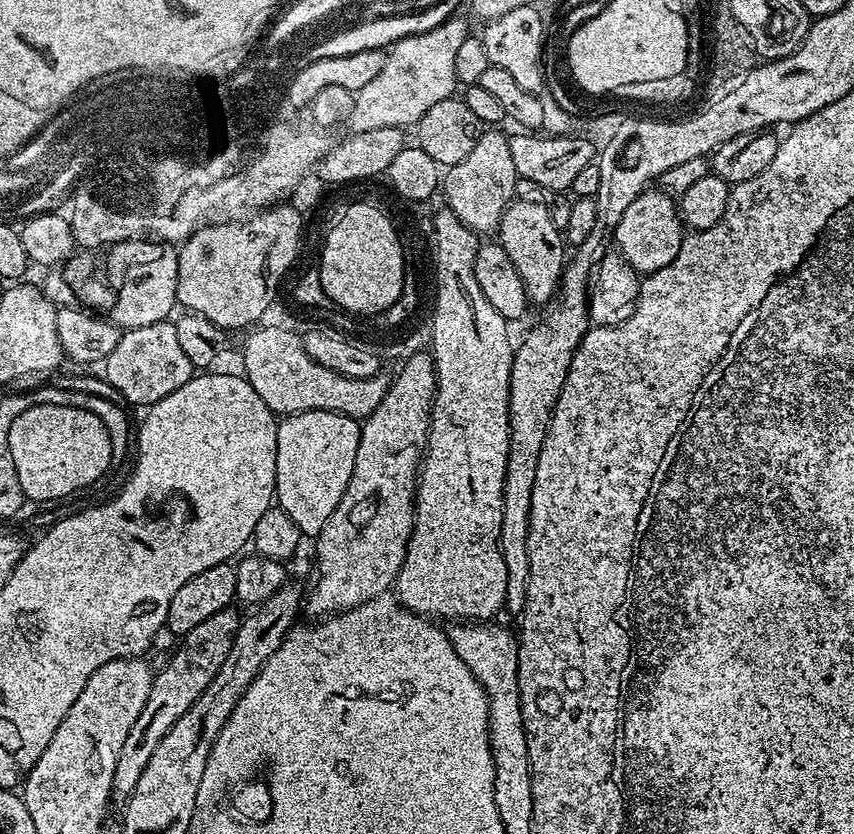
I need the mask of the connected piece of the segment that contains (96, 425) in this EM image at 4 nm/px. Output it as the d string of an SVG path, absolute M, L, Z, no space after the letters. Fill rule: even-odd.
M30 404L26 410L22 410L22 414L18 414L18 418L14 418L14 422L10 426L10 458L14 458L14 470L18 478L18 486L22 486L25 497L29 500L41 502L57 502L63 496L72 496L79 488L88 488L95 480L100 480L104 476L104 471L114 464L112 458L112 439L106 430L106 426L102 426L102 418L94 418L86 410L82 410L78 406L70 406L69 404Z

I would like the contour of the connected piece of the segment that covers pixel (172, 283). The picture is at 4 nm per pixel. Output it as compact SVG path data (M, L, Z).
M168 242L146 243L137 243L135 245L137 248L129 256L124 252L116 252L108 260L109 268L106 269L106 272L114 281L117 296L116 305L110 311L110 319L121 330L137 328L138 326L154 326L154 322L168 320L173 315L172 308L177 307L177 249Z

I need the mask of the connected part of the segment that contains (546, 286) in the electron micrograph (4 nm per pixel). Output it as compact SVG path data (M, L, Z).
M513 199L500 219L498 243L502 246L506 258L510 258L514 270L520 275L529 301L533 305L544 303L547 305L557 295L560 276L564 273L566 263L566 255L564 256L566 240L561 229L554 226L552 215L536 202Z

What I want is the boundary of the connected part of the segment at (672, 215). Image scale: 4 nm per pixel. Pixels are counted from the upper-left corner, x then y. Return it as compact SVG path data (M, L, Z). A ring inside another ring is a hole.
M645 190L635 196L630 206L626 206L626 214L622 214L622 222L618 222L616 227L614 241L625 262L637 274L647 274L674 262L685 235L686 228L680 218L677 201L662 191Z

